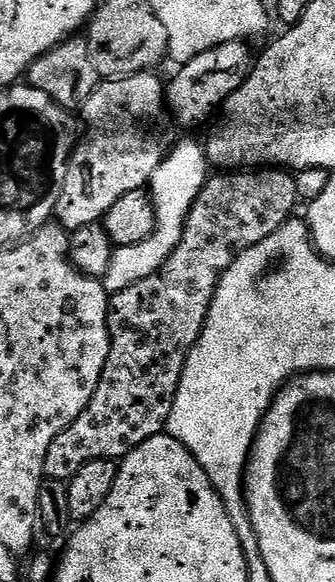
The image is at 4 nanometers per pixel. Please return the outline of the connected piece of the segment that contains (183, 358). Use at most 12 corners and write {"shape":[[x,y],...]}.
{"shape":[[209,175],[168,261],[111,293],[108,361],[47,479],[167,429],[224,271],[296,177]]}

